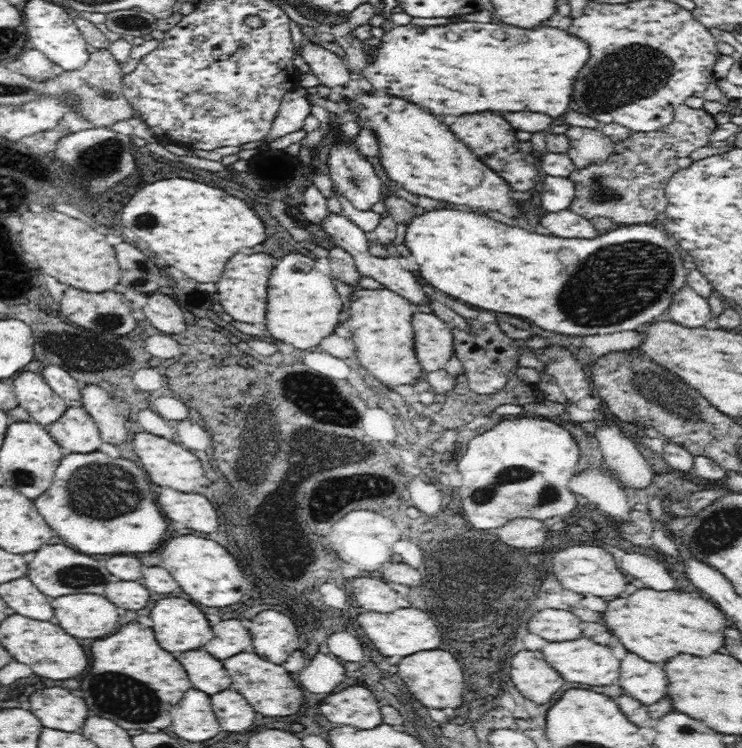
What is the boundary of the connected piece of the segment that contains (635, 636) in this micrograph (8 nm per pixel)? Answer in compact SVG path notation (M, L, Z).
M650 588L636 590L626 598L608 600L608 608L600 622L608 626L608 630L624 644L628 652L634 652L648 662L666 662L676 654L714 654L724 644L726 630L724 614L710 602L676 590L654 592Z

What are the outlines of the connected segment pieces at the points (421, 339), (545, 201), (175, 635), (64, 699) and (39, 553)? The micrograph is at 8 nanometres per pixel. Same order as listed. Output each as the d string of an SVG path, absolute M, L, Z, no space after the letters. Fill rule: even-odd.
M418 310L412 318L412 328L416 356L424 374L446 370L446 362L456 352L452 328L436 314L422 314Z
M542 176L542 208L550 212L568 210L576 198L576 184L564 176Z
M162 598L150 610L154 634L168 652L186 652L204 646L214 636L206 616L188 600Z
M44 688L32 694L34 714L40 718L42 726L58 728L64 732L76 732L88 718L88 708L82 698L72 696L64 688Z
M46 544L36 550L34 560L28 564L28 578L42 594L50 596L52 600L68 594L102 594L106 584L118 580L108 572L106 560L94 560L92 556L76 552L64 544Z

